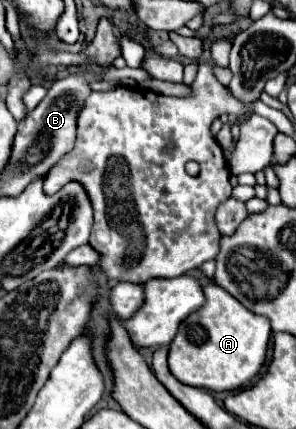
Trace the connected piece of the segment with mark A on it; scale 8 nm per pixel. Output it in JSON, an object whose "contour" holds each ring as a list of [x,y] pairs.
{"contour":[[[216,284],[204,286],[206,304],[192,312],[170,342],[170,372],[182,384],[210,392],[234,392],[248,386],[262,370],[270,344],[270,320],[244,308],[234,296]]]}

